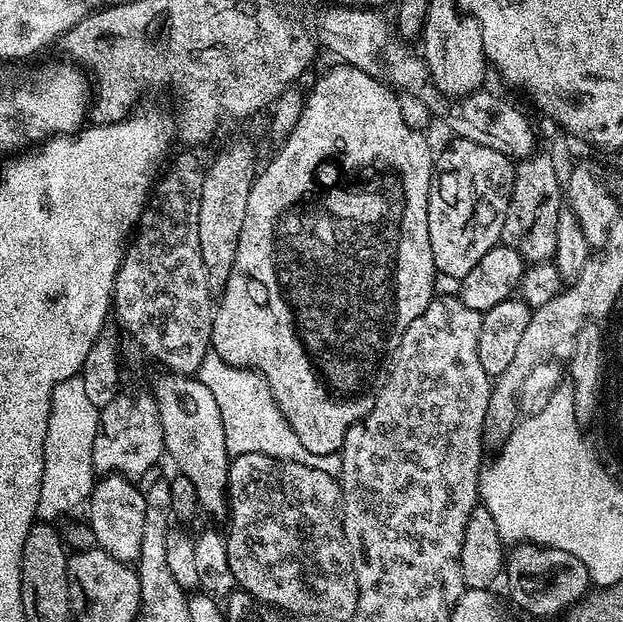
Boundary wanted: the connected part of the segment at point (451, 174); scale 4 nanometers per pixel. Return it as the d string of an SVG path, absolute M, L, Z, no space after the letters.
M456 137L455 143L436 157L433 162L431 179L431 195L427 201L427 219L429 220L429 240L431 251L438 273L452 274L455 280L463 277L489 252L489 248L500 245L501 228L505 224L505 212L509 208L511 191L515 188L517 170L512 159L501 152L493 152L493 148L485 148L485 144L470 142L468 138Z

